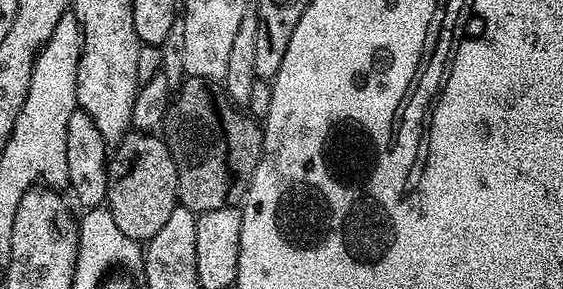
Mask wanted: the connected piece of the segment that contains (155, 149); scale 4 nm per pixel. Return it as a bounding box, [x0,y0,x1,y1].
[106,131,178,243]

